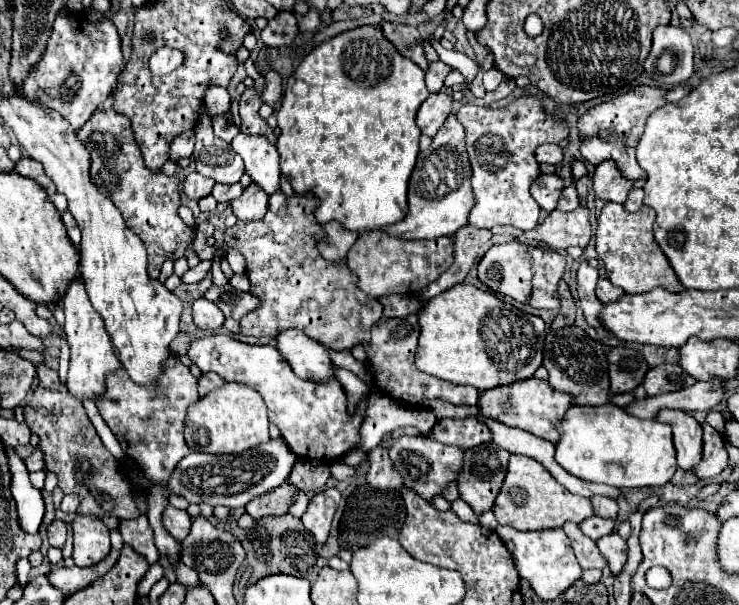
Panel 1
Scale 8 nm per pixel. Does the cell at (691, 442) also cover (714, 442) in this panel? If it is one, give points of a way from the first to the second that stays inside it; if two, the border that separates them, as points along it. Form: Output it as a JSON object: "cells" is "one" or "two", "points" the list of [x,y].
{"cells":"two","points":[[691,471],[700,462],[700,459],[702,458],[703,429],[701,425]]}

